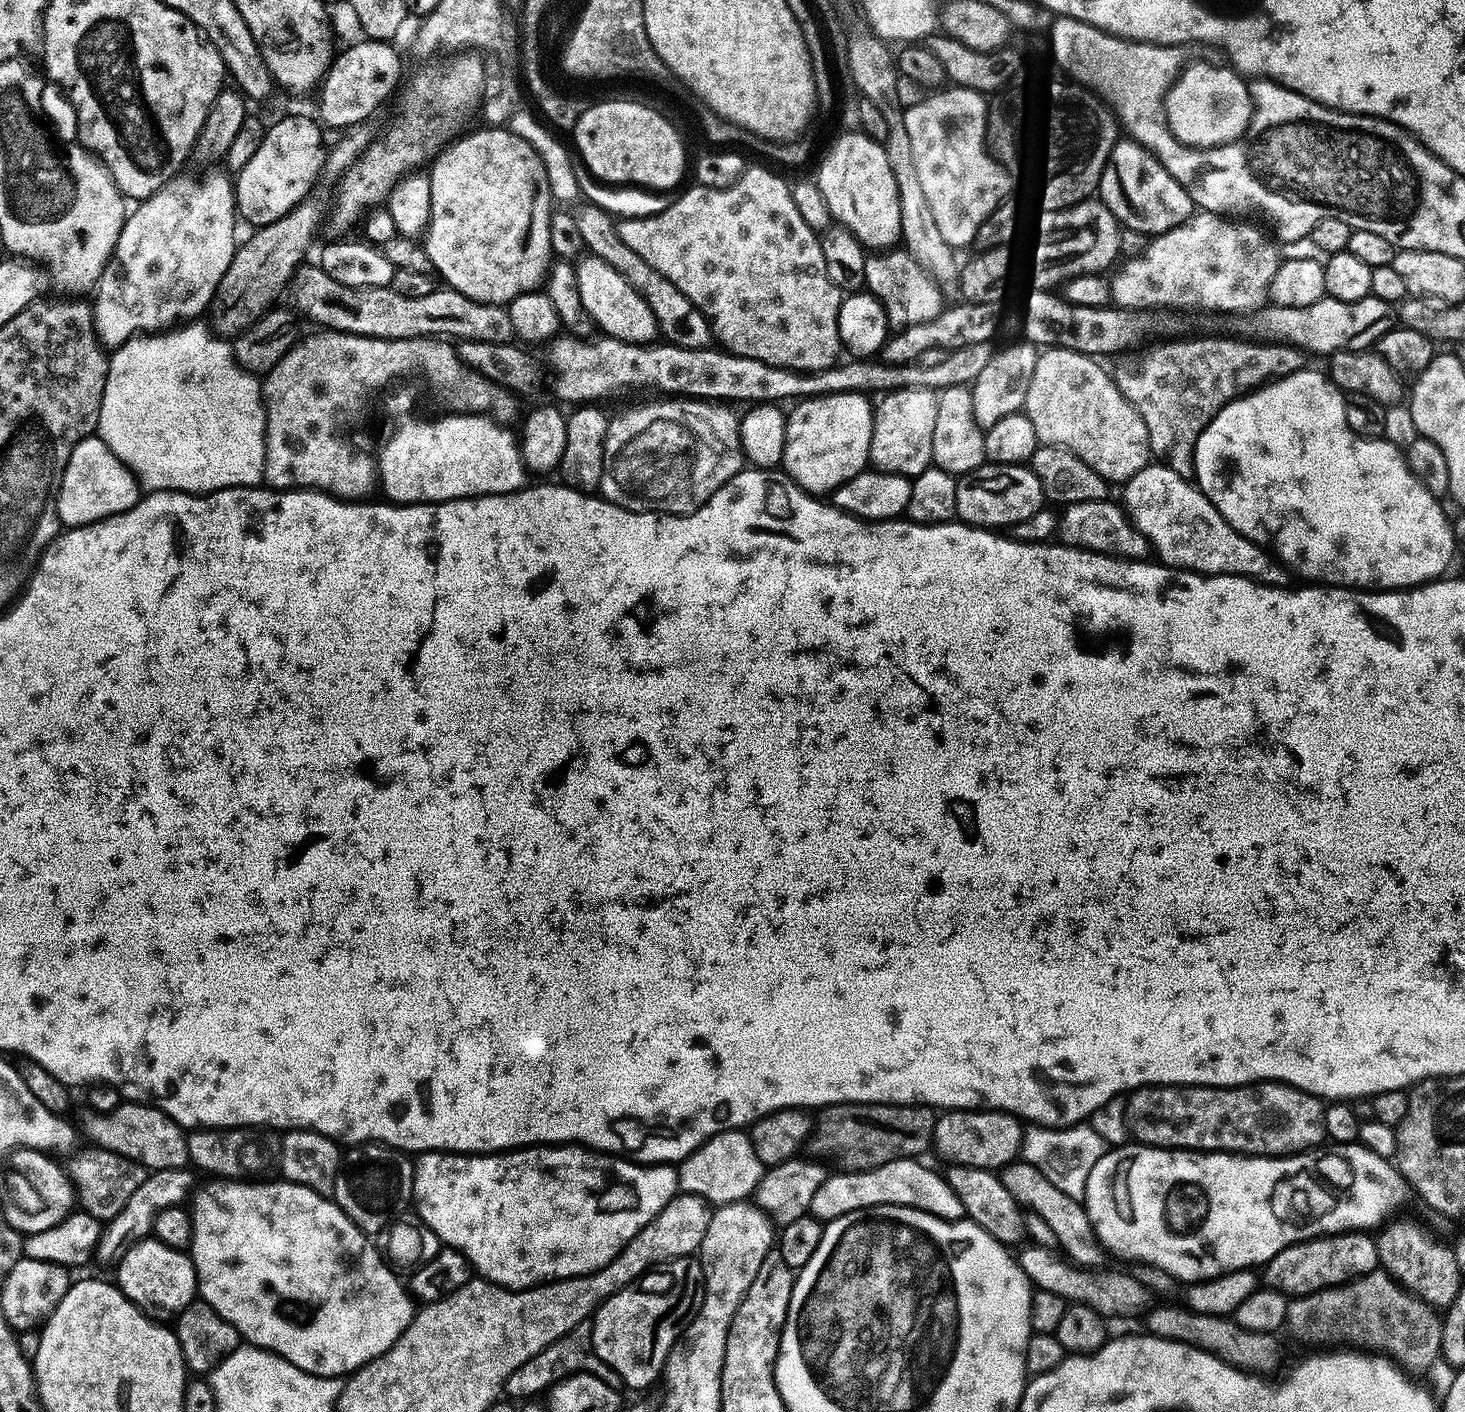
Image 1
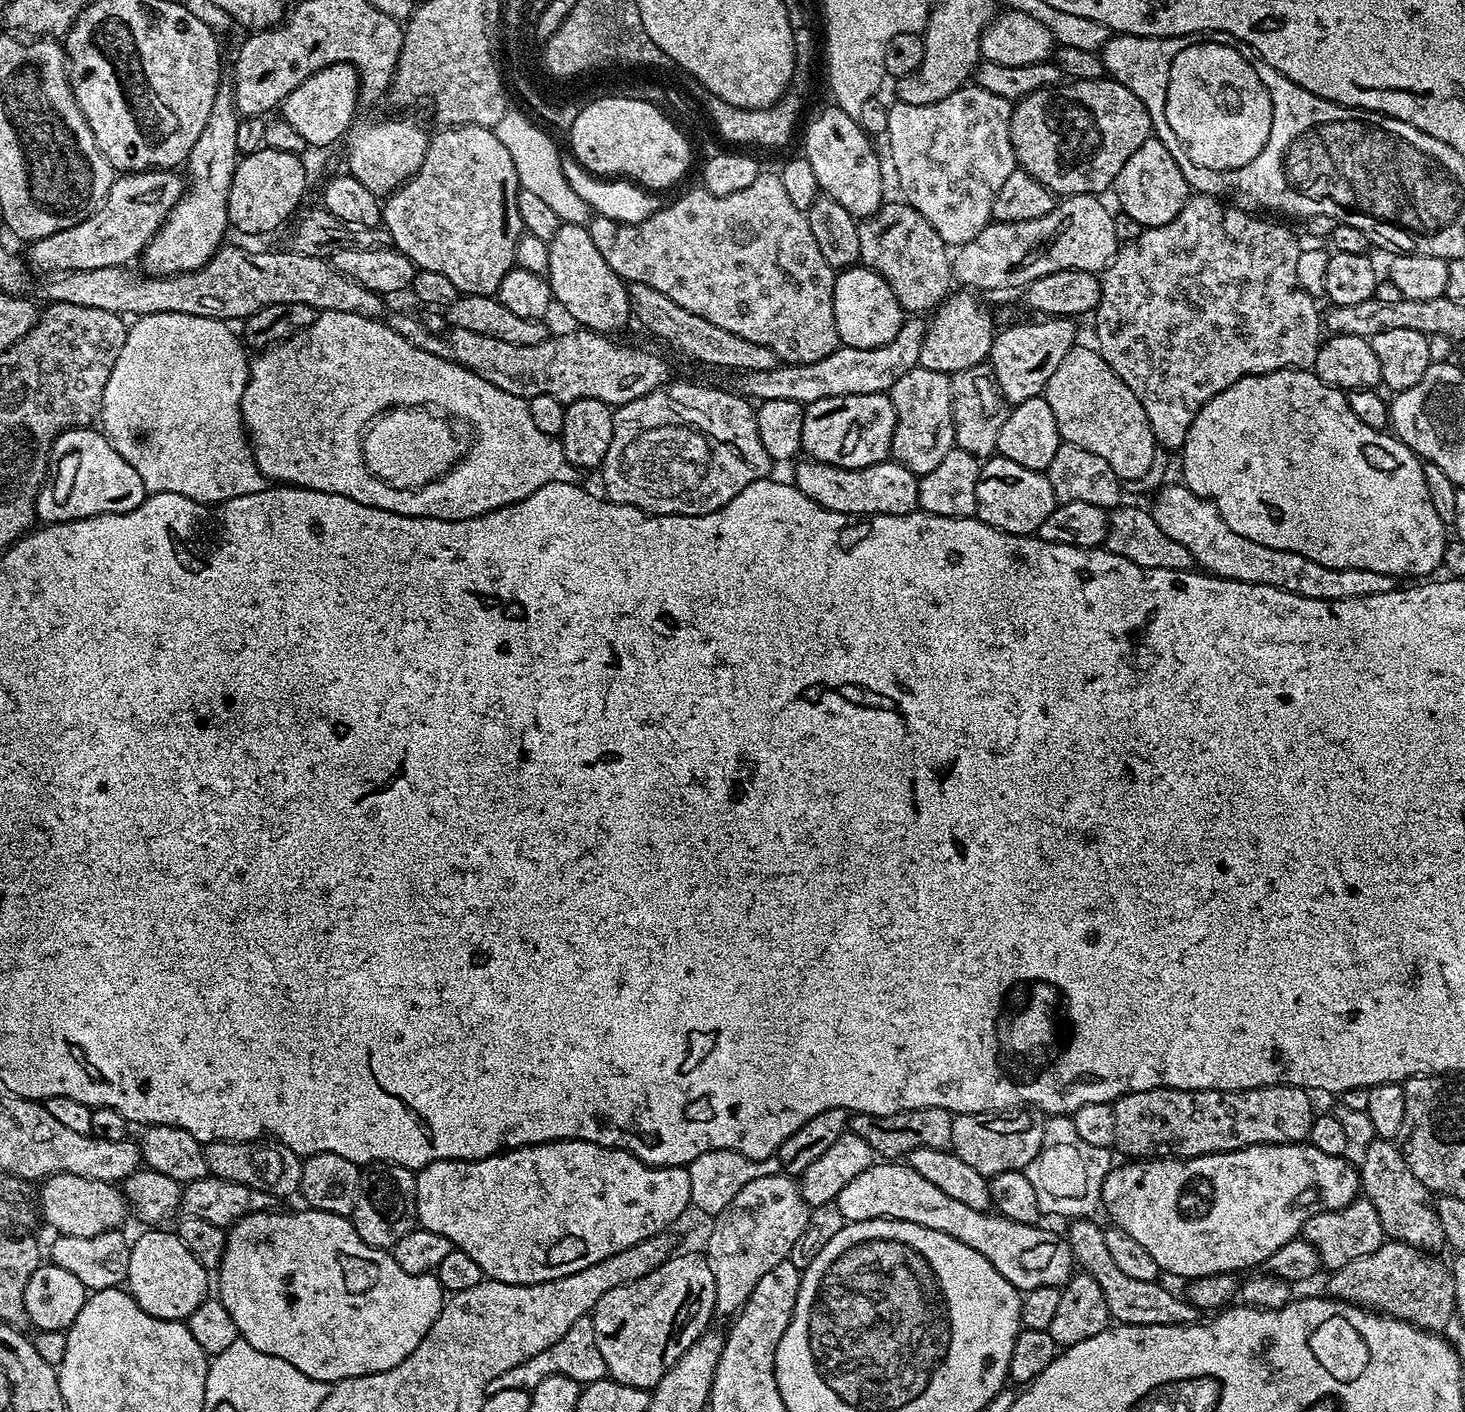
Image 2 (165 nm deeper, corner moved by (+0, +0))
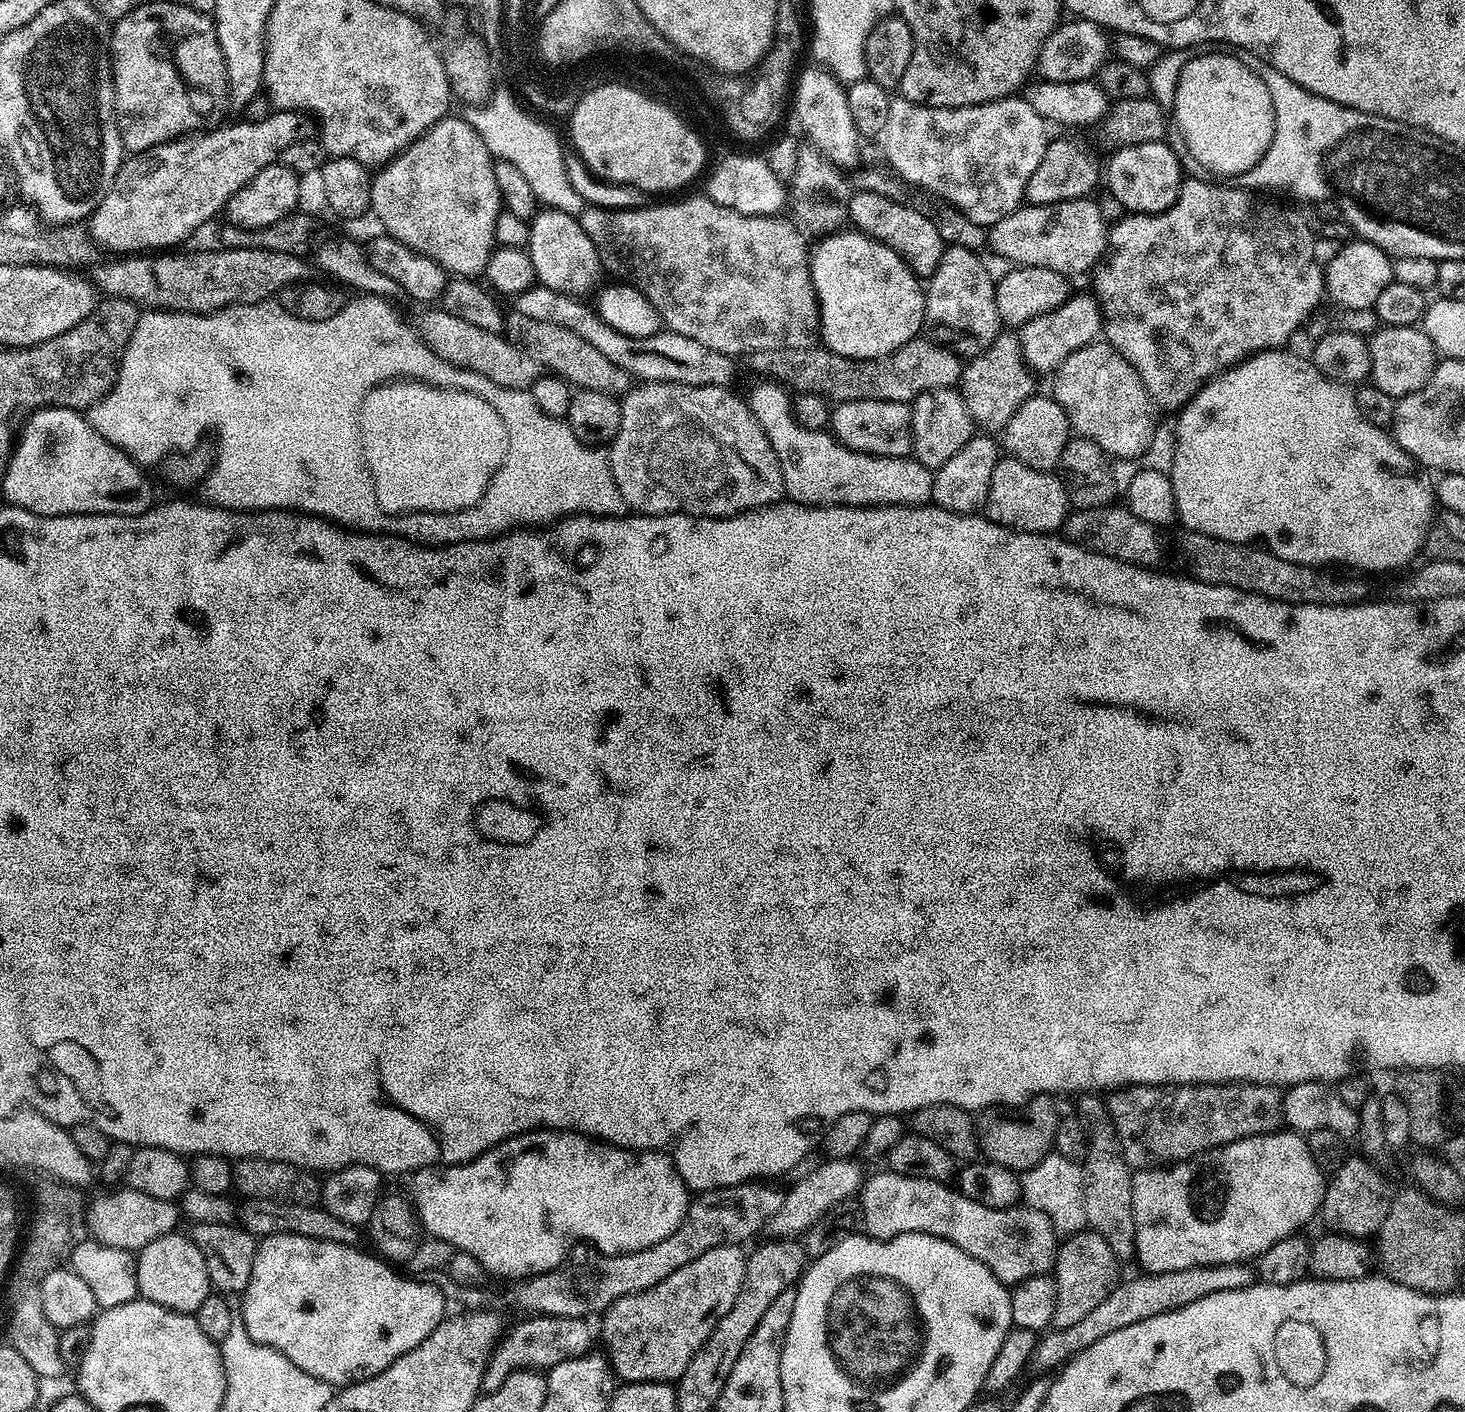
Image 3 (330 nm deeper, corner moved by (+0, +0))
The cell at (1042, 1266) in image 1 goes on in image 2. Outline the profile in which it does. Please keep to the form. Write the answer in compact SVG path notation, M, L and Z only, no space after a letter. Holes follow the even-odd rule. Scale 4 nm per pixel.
M873 1162L869 1168L862 1170L862 1174L858 1174L858 1178L853 1178L852 1181L846 1182L846 1186L842 1186L834 1202L848 1222L901 1220L926 1226L926 1230L950 1234L950 1238L958 1238L958 1242L970 1246L970 1250L978 1250L978 1254L982 1254L982 1258L986 1258L986 1262L990 1262L990 1266L994 1266L994 1270L998 1270L998 1274L1002 1274L1002 1278L1006 1278L1006 1282L1010 1282L1021 1293L1034 1290L1038 1286L1060 1288L1074 1275L1072 1247L1067 1239L1060 1237L1059 1240L1054 1233L1047 1232L1044 1226L1023 1224L1008 1220L999 1214L970 1210L970 1206L949 1198L943 1190L938 1190L938 1186L926 1182L926 1178L922 1178L922 1174L918 1174L918 1170L911 1168L907 1162Z

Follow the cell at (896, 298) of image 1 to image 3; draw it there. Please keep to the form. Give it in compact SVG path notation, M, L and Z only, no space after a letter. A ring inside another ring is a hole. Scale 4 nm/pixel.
M856 190L850 198L848 219L865 236L897 252L918 278L930 278L936 273L946 247L944 239L938 230L934 230L934 222L930 222L930 218L923 216L911 203L891 200L877 192Z

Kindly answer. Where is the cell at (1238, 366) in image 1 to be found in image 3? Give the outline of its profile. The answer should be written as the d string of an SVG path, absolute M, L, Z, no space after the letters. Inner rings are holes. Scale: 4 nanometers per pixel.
M1188 178L1181 183L1178 198L1165 212L1128 214L1107 229L1106 255L1091 277L1092 284L1096 287L1094 299L1100 306L1102 336L1111 348L1122 354L1122 358L1126 358L1126 362L1130 362L1130 366L1134 366L1142 386L1148 391L1148 399L1157 409L1165 408L1172 414L1179 413L1180 409L1185 408L1200 393L1200 389L1215 376L1236 367L1249 356L1255 356L1257 352L1283 349L1287 345L1284 343L1299 328L1301 331L1307 325L1309 316L1321 307L1325 299L1324 273L1314 254L1317 239L1314 228L1311 228L1298 213L1291 212L1288 208L1279 208L1276 204L1267 204L1256 196L1259 195L1242 188L1228 188L1225 184L1208 184L1205 180Z

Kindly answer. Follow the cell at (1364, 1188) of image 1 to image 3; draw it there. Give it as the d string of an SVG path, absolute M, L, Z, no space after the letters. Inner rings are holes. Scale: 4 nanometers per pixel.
M1291 1130L1272 1132L1269 1136L1248 1136L1245 1140L1230 1142L1221 1148L1213 1148L1211 1152L1201 1152L1199 1156L1173 1163L1171 1166L1153 1166L1132 1172L1132 1213L1136 1227L1135 1259L1145 1268L1145 1273L1173 1272L1187 1268L1212 1268L1216 1264L1243 1264L1255 1261L1263 1252L1270 1250L1274 1242L1282 1242L1282 1238L1297 1235L1300 1227L1311 1216L1315 1217L1324 1201L1326 1187L1325 1173L1316 1165L1308 1149L1308 1141L1303 1135Z

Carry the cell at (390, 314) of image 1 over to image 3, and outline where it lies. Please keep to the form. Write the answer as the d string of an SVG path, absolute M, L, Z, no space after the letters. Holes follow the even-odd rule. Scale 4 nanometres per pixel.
M512 310L507 313L502 332L515 348L522 350L522 354L529 356L541 369L549 370L577 389L589 388L609 394L624 394L629 391L628 373L614 366L614 362L610 362L610 358L603 356L600 351L594 350L586 338L578 338L574 330L566 330L566 326L537 322L535 318L526 318L526 314Z

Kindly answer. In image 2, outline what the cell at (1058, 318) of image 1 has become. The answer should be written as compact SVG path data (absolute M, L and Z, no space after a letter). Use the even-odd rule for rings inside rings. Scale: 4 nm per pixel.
M905 319L904 325L890 342L877 348L836 348L826 358L809 364L781 363L770 370L741 372L735 377L735 391L753 401L790 398L805 406L818 402L818 398L861 396L862 394L891 393L894 382L920 363L920 347L924 341L925 321Z

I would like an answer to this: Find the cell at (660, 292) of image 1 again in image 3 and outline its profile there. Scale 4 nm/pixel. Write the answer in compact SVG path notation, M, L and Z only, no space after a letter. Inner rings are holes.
M924 339L906 342L898 350L877 360L851 360L823 346L798 350L762 350L751 353L750 360L760 378L767 378L793 393L818 394L836 404L877 400L911 405L924 392L933 392L935 388L951 388L960 382L961 357L941 343L931 344Z

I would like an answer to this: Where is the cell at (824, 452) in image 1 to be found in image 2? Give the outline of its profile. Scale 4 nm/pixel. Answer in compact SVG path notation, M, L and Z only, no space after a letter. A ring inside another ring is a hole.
M882 392L818 398L818 402L805 407L800 447L811 459L839 468L865 468L871 464L883 464L889 459L892 450L895 421L892 397Z

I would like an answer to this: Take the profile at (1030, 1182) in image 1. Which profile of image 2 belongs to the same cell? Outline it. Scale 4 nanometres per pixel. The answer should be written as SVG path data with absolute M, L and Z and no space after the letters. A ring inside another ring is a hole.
M1076 1218L1066 1233L1069 1246L1072 1247L1072 1258L1080 1264L1087 1275L1102 1286L1102 1294L1106 1294L1108 1315L1113 1321L1121 1324L1137 1324L1138 1326L1178 1326L1179 1324L1195 1324L1198 1320L1197 1309L1188 1303L1187 1299L1175 1296L1168 1288L1163 1288L1160 1282L1147 1284L1138 1282L1138 1278L1129 1278L1122 1274L1118 1266L1114 1266L1114 1258L1110 1258L1110 1250L1106 1250L1104 1231L1101 1225L1095 1224L1092 1218Z

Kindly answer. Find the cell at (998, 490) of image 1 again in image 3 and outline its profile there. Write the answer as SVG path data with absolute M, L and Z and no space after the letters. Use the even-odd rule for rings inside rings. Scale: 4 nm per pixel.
M1001 458L994 466L994 474L990 474L988 501L984 503L983 511L995 524L1011 528L1013 532L1052 534L1063 529L1070 505L1059 475L1039 472L1011 458Z

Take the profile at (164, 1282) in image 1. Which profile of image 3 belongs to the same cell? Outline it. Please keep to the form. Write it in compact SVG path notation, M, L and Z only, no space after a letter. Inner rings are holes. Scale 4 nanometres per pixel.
M180 1235L160 1236L140 1249L136 1256L138 1293L143 1299L163 1308L169 1308L171 1312L195 1314L198 1306L206 1302L213 1287L206 1274L206 1262L202 1262L198 1246L194 1246L194 1242L187 1235Z

